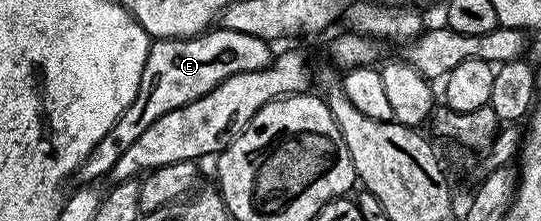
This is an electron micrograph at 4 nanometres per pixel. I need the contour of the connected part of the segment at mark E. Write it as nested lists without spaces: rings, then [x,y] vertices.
[[[209,29],[203,35],[191,35],[188,39],[158,39],[148,48],[146,65],[142,69],[142,81],[138,85],[138,93],[134,101],[120,115],[120,120],[98,141],[98,145],[80,166],[78,175],[85,184],[97,182],[99,175],[111,176],[114,164],[162,113],[170,113],[170,109],[178,109],[214,89],[226,77],[236,73],[250,73],[268,66],[270,54],[269,44],[258,37],[250,37],[250,33],[238,33],[223,29]]]

